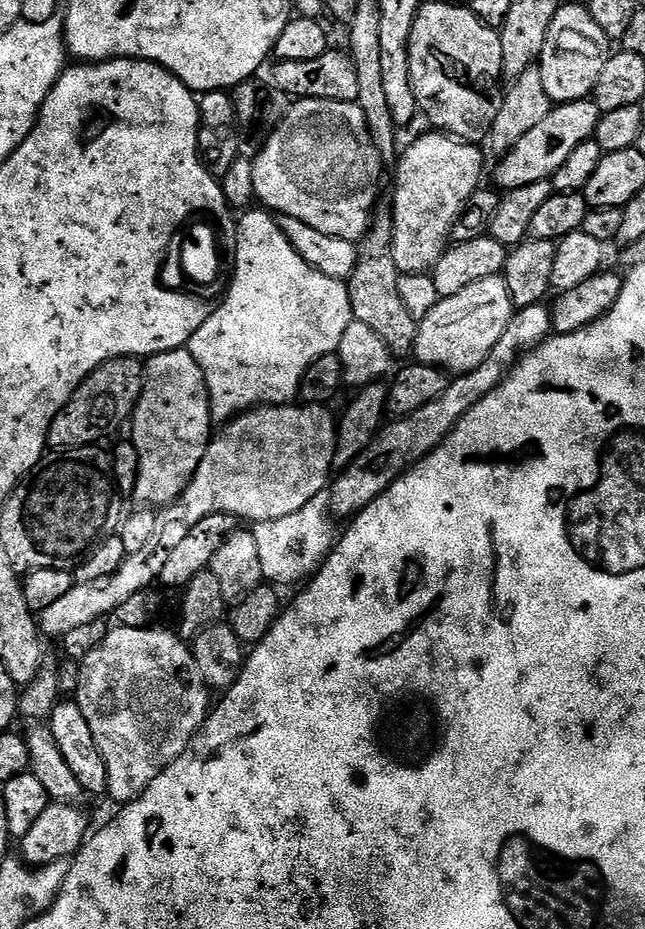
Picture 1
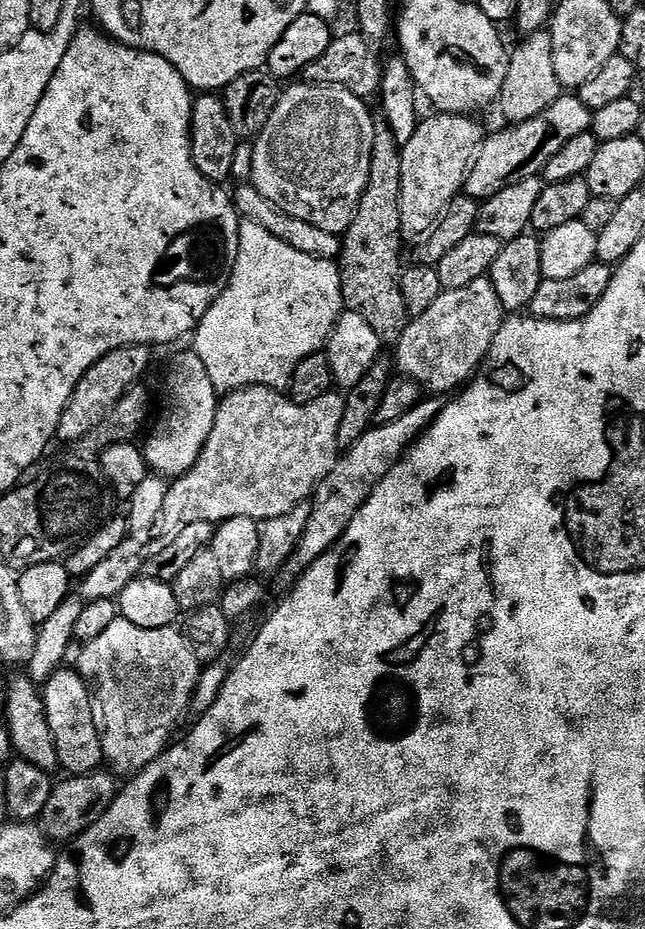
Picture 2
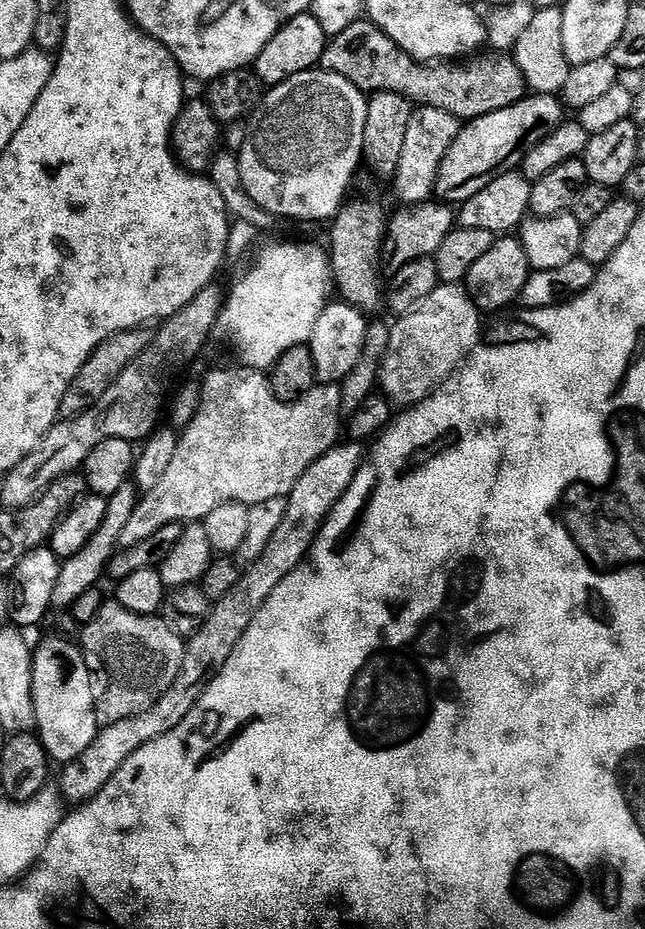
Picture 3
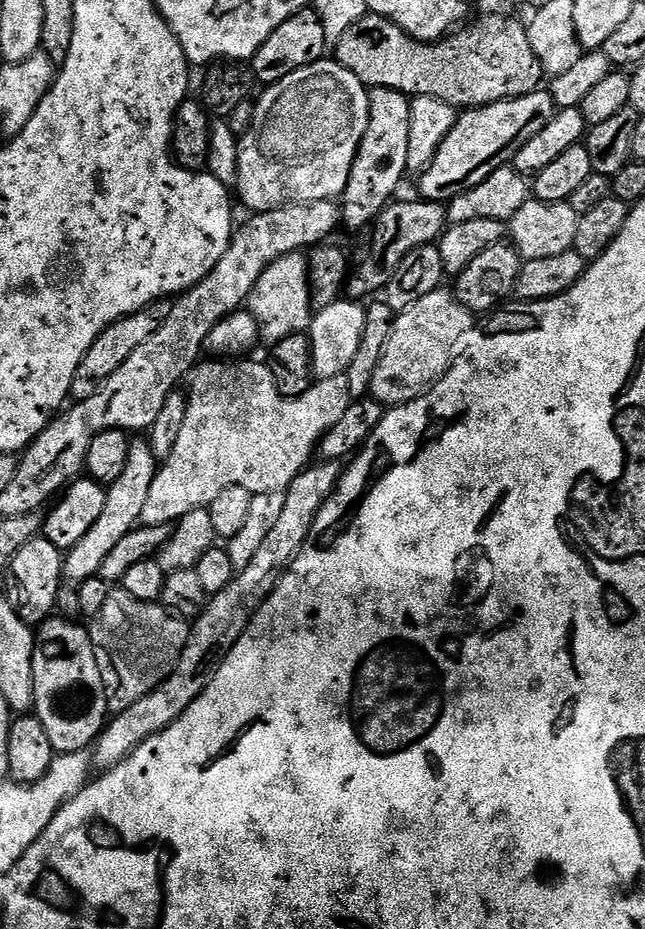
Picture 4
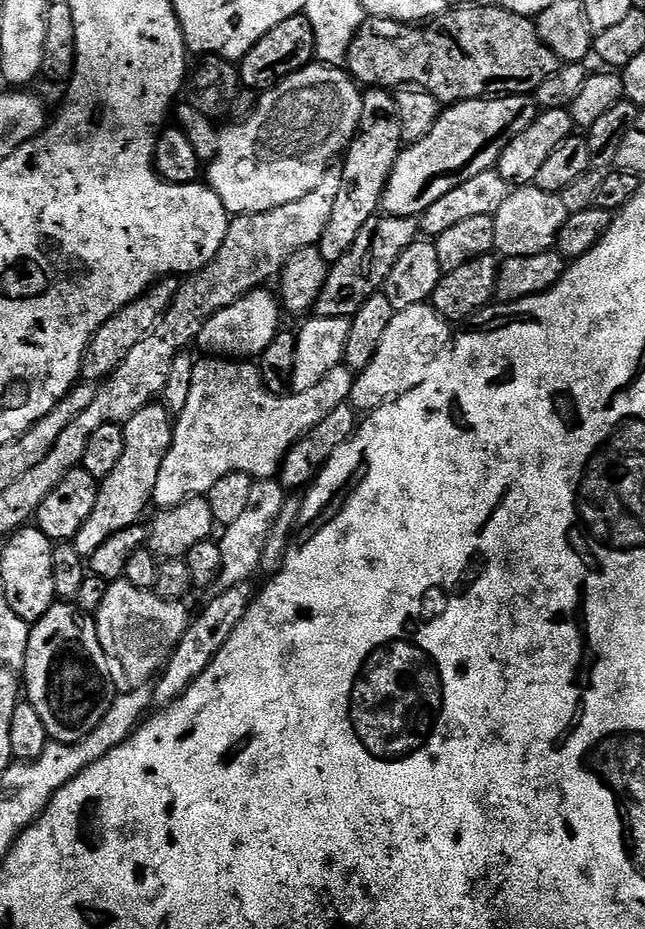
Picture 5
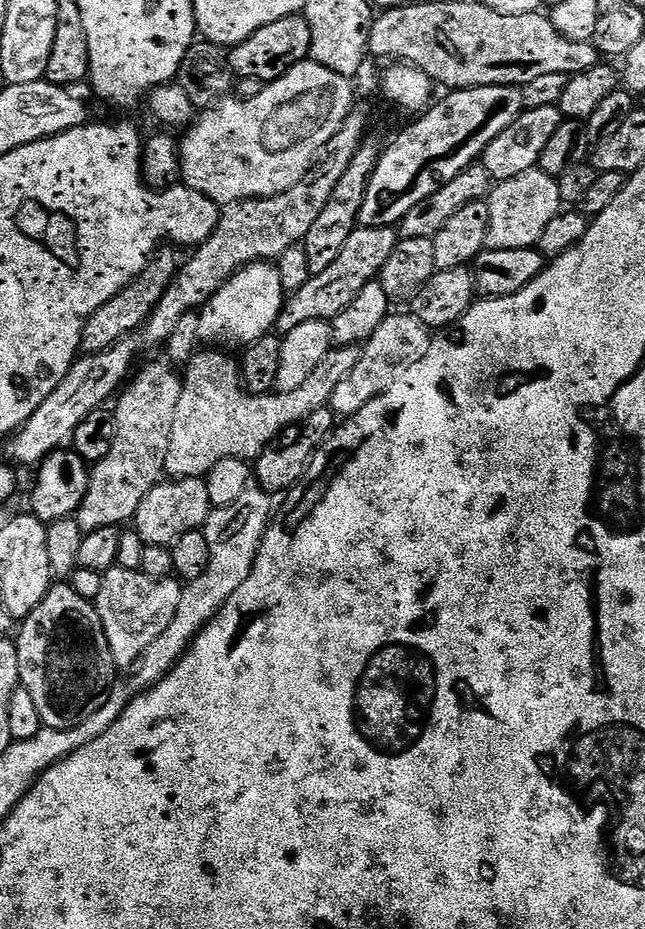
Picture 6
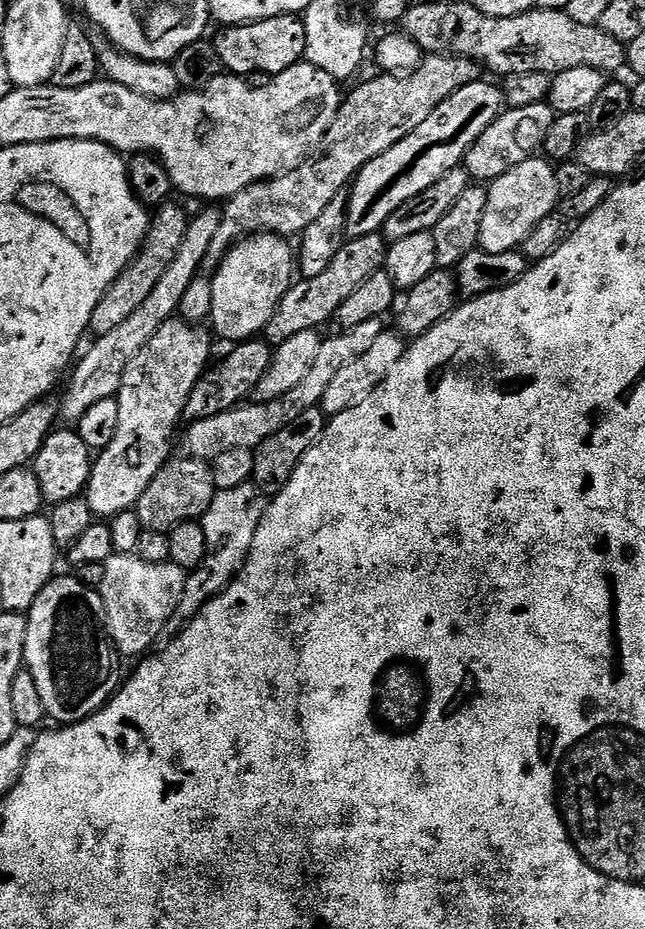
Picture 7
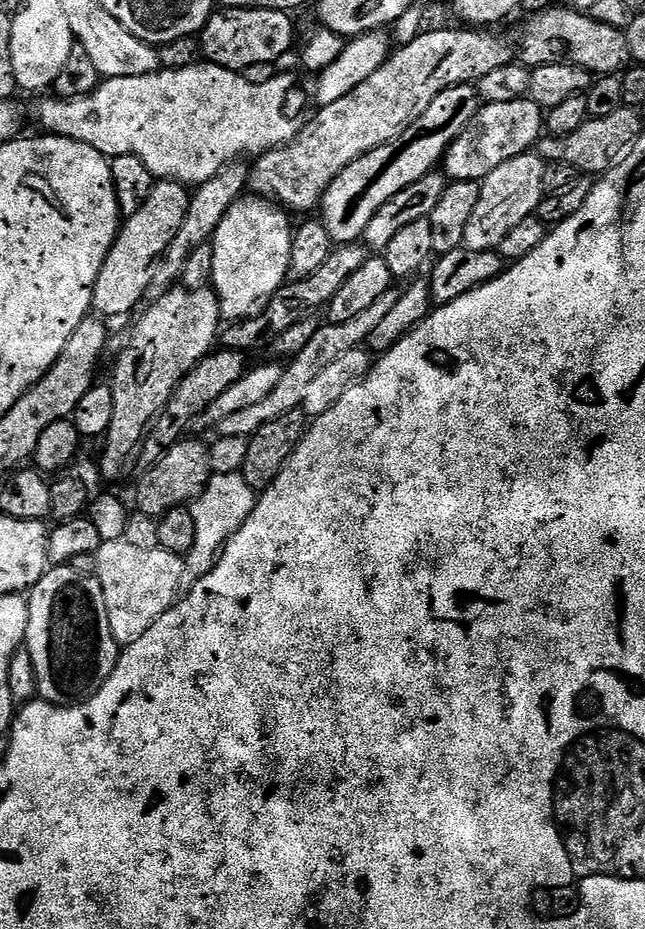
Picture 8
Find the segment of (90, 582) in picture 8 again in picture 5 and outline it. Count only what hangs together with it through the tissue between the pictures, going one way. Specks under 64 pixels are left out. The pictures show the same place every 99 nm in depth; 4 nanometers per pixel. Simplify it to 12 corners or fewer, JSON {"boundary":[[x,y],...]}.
{"boundary":[[57,602],[31,625],[26,700],[77,744],[110,703],[96,621]]}

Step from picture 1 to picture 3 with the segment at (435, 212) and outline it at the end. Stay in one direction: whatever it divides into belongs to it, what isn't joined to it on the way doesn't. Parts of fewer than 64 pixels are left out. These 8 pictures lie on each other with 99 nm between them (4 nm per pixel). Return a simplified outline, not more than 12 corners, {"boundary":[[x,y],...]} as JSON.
{"boundary":[[417,107],[394,177],[404,206],[425,203],[462,121]]}

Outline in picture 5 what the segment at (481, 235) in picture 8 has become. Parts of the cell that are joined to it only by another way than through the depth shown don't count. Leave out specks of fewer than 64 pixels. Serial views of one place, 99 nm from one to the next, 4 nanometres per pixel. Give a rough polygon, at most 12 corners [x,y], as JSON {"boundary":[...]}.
{"boundary":[[513,187],[494,217],[501,257],[553,251],[559,194]]}

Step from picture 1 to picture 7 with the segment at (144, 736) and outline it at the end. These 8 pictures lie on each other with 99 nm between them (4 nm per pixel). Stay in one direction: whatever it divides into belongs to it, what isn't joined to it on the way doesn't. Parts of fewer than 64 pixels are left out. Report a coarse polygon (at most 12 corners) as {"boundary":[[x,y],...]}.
{"boundary":[[114,554],[98,591],[108,638],[143,657],[169,627],[185,569]]}

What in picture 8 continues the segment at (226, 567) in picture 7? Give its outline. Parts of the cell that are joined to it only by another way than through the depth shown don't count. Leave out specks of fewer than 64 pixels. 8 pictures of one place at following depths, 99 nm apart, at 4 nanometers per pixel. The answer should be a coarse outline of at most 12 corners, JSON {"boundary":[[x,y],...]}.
{"boundary":[[240,472],[213,475],[190,505],[196,533],[182,585],[216,565],[257,492]]}

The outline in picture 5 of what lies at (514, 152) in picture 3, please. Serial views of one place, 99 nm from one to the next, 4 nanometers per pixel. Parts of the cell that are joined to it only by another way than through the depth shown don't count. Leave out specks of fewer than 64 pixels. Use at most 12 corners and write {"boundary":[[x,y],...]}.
{"boundary":[[462,100],[394,162],[382,208],[419,218],[491,172],[538,109]]}

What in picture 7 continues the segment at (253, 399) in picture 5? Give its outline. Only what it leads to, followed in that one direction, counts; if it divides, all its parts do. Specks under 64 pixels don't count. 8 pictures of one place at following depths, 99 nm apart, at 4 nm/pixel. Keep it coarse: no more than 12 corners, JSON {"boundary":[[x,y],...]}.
{"boundary":[[381,318],[321,339],[290,394],[187,425],[187,455],[255,450],[317,407],[342,366],[386,330]]}

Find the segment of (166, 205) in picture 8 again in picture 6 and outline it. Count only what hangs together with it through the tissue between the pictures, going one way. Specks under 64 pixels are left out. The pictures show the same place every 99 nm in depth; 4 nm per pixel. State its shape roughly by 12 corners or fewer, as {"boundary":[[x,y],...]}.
{"boundary":[[157,248],[142,274],[84,327],[93,356],[139,333],[180,273],[182,256]]}

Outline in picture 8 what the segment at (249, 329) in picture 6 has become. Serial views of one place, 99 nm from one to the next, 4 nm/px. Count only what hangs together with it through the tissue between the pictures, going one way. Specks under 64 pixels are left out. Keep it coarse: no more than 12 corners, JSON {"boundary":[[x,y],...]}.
{"boundary":[[255,194],[210,241],[220,314],[258,315],[288,280],[294,224]]}

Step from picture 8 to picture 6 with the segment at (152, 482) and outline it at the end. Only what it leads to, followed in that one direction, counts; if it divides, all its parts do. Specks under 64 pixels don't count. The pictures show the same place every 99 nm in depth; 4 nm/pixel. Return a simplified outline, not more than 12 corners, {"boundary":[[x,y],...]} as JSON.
{"boundary":[[195,476],[168,478],[142,498],[134,531],[166,548],[203,529],[210,490]]}

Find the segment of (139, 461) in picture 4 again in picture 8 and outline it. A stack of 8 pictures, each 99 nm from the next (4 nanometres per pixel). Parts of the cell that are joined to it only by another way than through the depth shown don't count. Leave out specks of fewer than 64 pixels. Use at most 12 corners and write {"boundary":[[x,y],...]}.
{"boundary":[[211,287],[143,309],[116,360],[100,472],[133,463],[222,332]]}

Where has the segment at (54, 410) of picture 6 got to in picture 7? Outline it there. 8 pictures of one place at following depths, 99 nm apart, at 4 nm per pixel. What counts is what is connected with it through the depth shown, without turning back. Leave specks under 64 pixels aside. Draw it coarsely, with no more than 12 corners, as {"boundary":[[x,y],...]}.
{"boundary":[[216,206],[186,238],[150,298],[75,361],[58,400],[78,421],[113,399],[130,358],[179,313],[218,231]]}

